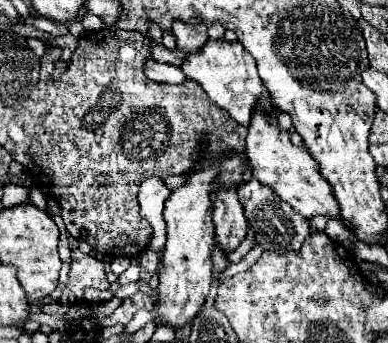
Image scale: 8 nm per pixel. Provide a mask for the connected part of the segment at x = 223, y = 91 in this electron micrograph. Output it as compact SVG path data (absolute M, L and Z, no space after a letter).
M223 39L207 41L199 53L187 55L187 61L181 65L181 69L189 79L197 81L203 87L203 91L209 95L211 101L227 109L231 117L243 127L249 127L251 115L257 107L261 107L265 113L273 111L269 105L269 91L259 79L255 61L251 61L249 53L239 43L227 43Z

